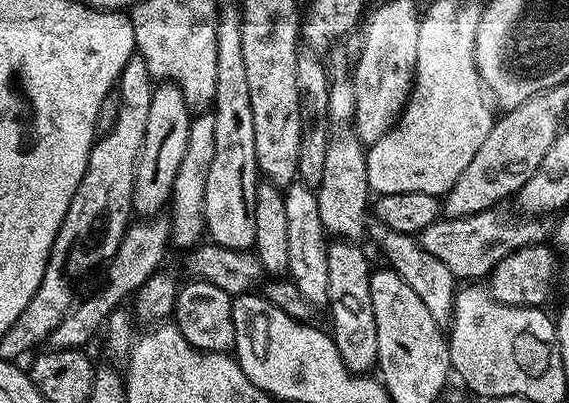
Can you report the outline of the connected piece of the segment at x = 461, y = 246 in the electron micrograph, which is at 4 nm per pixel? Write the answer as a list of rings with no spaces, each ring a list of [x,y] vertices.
[[[494,208],[491,210],[484,210],[483,212],[479,212],[475,216],[467,216],[466,218],[446,218],[442,217],[440,220],[436,222],[432,222],[430,226],[427,228],[423,228],[423,232],[419,235],[419,241],[421,243],[421,247],[423,247],[427,252],[431,252],[431,256],[435,256],[435,260],[441,261],[443,264],[447,264],[447,268],[451,268],[451,272],[454,276],[456,276],[459,280],[485,280],[488,279],[489,273],[493,271],[494,268],[499,264],[499,260],[503,260],[509,254],[514,254],[516,250],[523,248],[524,246],[536,246],[538,244],[544,243],[546,241],[545,237],[550,237],[551,234],[551,226],[547,223],[548,221],[542,220],[537,216],[516,216],[517,218],[512,218],[511,215],[505,211],[505,208]]]

